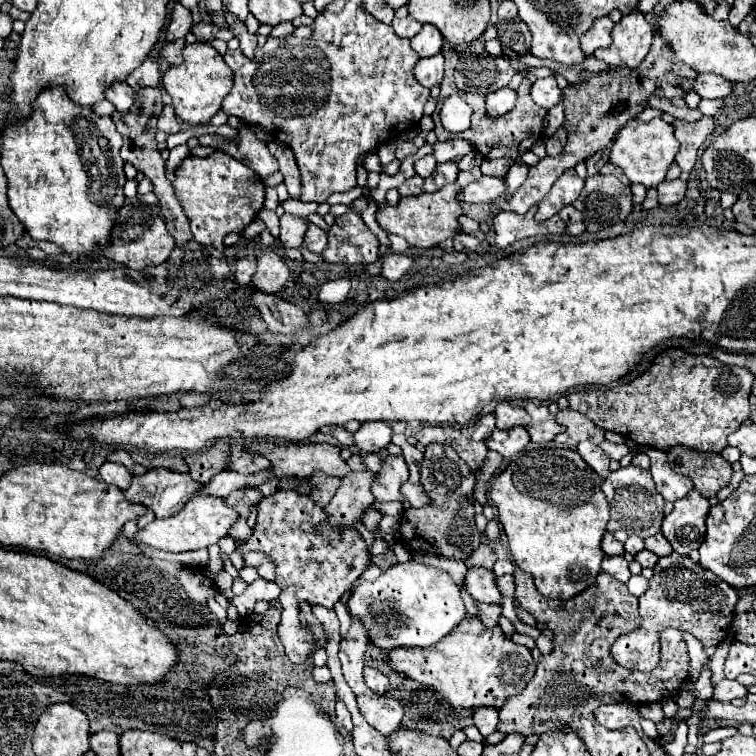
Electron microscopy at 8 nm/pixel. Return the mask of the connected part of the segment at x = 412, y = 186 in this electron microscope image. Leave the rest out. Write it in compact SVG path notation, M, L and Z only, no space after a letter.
M415 174L413 178L405 180L397 190L399 190L401 196L417 196L417 194L423 192L423 178Z

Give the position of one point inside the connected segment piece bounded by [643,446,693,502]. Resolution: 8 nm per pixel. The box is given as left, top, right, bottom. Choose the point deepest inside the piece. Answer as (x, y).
(672, 487)

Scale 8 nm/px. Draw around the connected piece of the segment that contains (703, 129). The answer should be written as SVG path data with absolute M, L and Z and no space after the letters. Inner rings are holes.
M705 116L697 124L685 124L683 120L675 122L675 138L681 144L681 150L677 152L675 162L679 164L679 168L683 172L691 172L693 170L697 154L703 148L705 140L713 134L713 128L715 128L715 124L713 124L711 116Z

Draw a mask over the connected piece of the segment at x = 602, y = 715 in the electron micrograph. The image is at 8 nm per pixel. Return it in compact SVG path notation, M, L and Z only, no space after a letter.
M603 704L599 706L595 712L593 712L595 720L603 726L609 726L609 728L627 728L627 726L633 726L637 732L643 734L641 730L641 716L637 712L637 706L633 704Z

